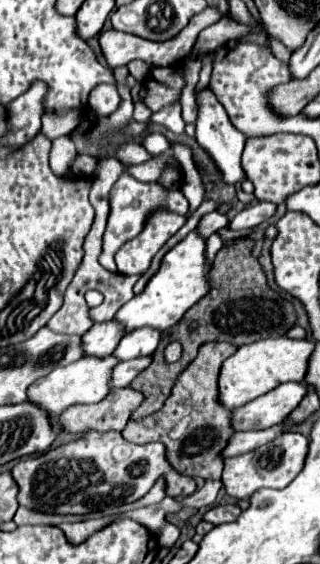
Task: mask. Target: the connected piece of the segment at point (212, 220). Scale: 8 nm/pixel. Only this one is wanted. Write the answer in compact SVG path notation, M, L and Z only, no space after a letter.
M208 213L206 217L204 217L204 221L200 221L200 225L198 225L198 229L200 229L200 235L204 235L204 237L210 237L214 231L218 231L218 229L222 229L222 227L228 227L228 217L226 215L220 215L220 213Z

